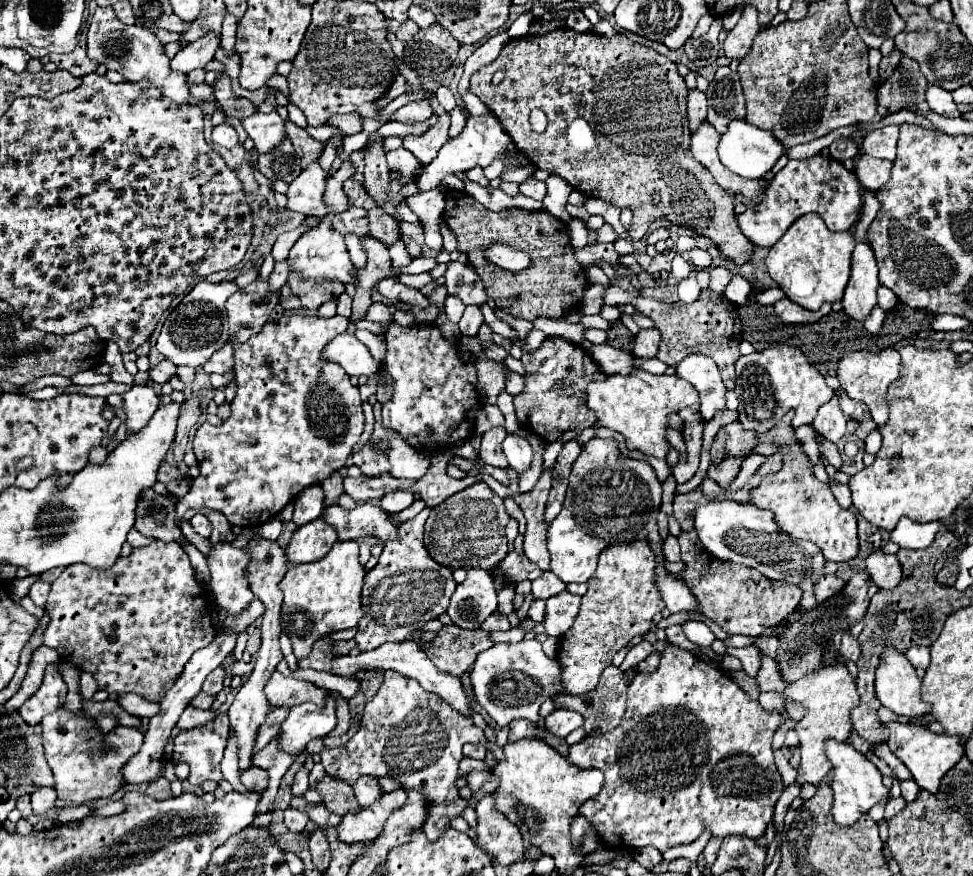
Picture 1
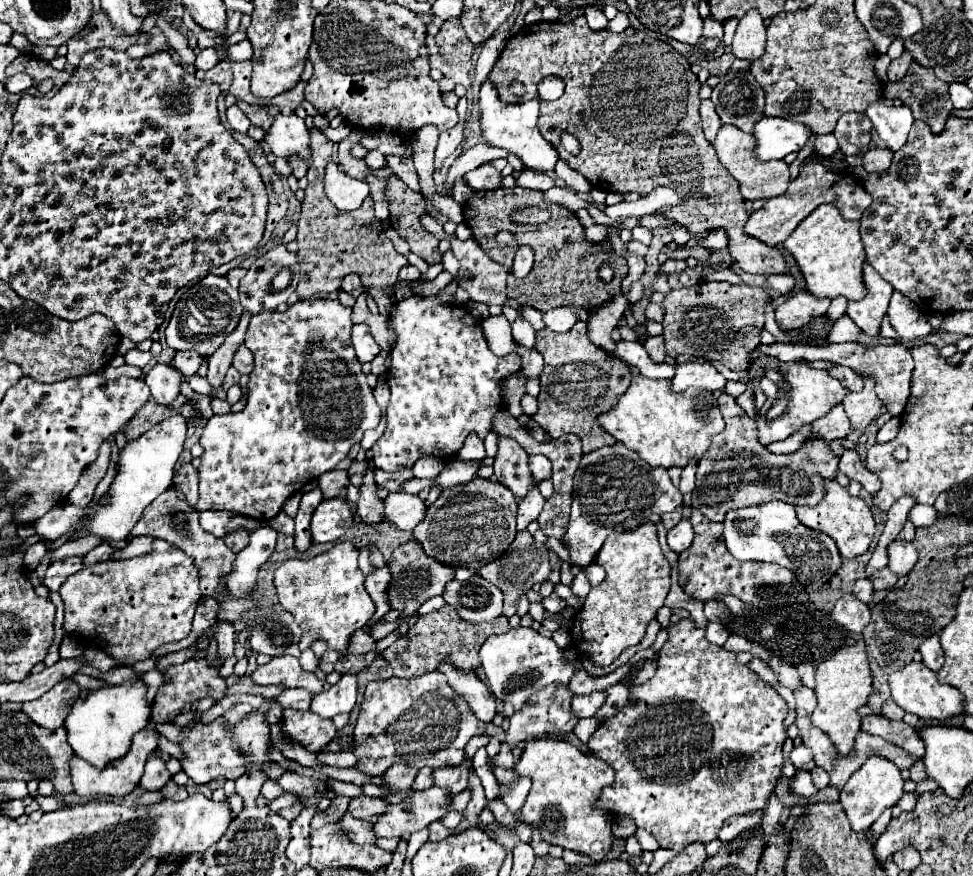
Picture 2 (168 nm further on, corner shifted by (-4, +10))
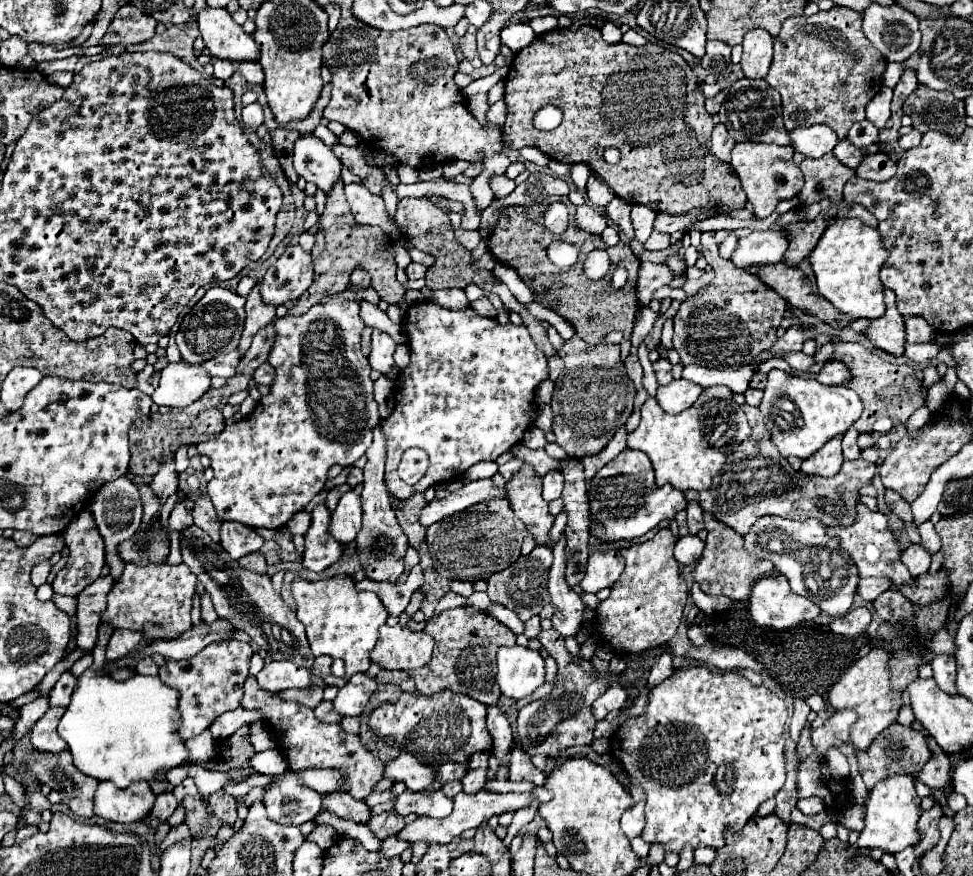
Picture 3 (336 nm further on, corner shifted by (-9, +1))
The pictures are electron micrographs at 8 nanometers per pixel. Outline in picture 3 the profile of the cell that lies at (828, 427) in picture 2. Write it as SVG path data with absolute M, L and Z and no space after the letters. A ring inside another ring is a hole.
M835 437L833 441L827 441L825 447L821 447L813 457L803 461L801 473L805 475L821 475L821 477L833 477L839 473L843 463L841 455L841 437Z

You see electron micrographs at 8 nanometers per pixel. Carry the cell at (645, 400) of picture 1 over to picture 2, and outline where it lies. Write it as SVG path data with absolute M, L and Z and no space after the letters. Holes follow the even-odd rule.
M636 374L630 388L616 398L616 404L598 416L598 424L654 468L684 466L690 458L700 458L708 450L710 436L724 430L712 392L698 388L674 392L672 380L650 380L642 374Z

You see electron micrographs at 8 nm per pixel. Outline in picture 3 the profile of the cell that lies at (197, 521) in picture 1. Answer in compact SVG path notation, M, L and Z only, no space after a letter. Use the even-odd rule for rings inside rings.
M223 523L221 527L221 547L237 561L249 553L255 553L263 545L263 537L257 535L251 527L241 523Z

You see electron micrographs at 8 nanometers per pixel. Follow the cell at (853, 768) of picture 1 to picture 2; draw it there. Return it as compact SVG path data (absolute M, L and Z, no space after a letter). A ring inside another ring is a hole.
M882 756L866 758L866 762L848 778L848 782L840 792L840 802L850 820L850 826L856 830L868 830L884 808L894 806L900 800L900 796L904 794L902 784L904 780L900 776L900 770L892 762L888 762Z

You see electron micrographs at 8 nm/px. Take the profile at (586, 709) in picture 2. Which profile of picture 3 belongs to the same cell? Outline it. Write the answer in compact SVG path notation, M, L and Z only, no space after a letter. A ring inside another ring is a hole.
M613 685L593 703L593 715L597 715L599 719L605 719L609 711L623 709L625 703L627 703L627 691L621 685Z

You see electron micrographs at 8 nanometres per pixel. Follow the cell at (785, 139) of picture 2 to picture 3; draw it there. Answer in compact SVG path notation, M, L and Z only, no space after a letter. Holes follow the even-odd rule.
M811 125L805 129L791 131L793 147L797 153L803 153L805 157L821 157L835 149L839 143L837 133L827 125Z

